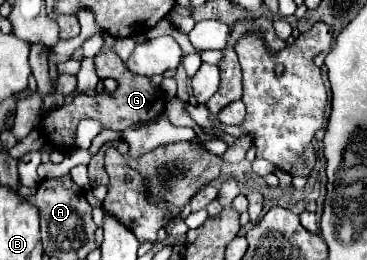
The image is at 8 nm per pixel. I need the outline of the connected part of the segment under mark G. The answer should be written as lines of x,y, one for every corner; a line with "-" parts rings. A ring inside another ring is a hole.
108,36
106,40
106,78
118,78
118,88
114,90
114,94
76,94
72,96
68,102
64,102
64,106
54,108
48,112
48,116
42,118
42,134
44,138
60,150
70,150
72,148
72,140
76,134
76,126
80,120
90,118
90,120
98,120
104,128
108,130
124,130
130,128
136,122
148,122
158,118
164,112
164,92
160,90
160,86
152,86
150,78
146,76
130,76
128,68
124,68
124,64
120,62
120,58
114,54
114,50
110,48
114,46
114,38

